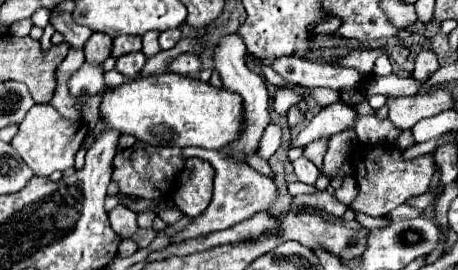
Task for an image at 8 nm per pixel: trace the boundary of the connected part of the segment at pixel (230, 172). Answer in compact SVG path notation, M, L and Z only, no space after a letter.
M184 147L182 149L184 157L202 157L206 159L214 169L214 197L210 207L204 211L202 217L194 219L184 231L174 235L174 241L186 241L192 237L200 237L200 235L208 235L212 231L220 231L226 227L232 227L244 219L250 219L252 215L256 215L258 211L268 211L268 209L256 209L256 207L272 207L278 201L278 187L272 179L260 175L258 171L254 171L248 165L242 163L234 163L232 159L222 157L218 151L206 151L206 149L196 149L196 147Z

